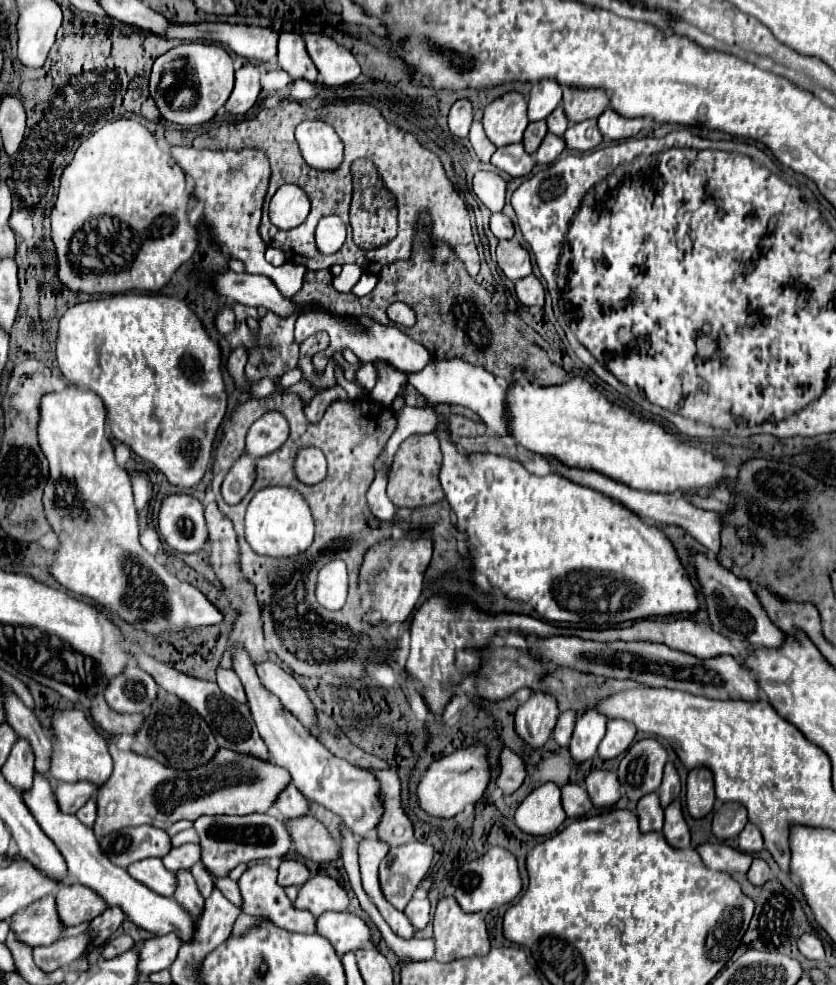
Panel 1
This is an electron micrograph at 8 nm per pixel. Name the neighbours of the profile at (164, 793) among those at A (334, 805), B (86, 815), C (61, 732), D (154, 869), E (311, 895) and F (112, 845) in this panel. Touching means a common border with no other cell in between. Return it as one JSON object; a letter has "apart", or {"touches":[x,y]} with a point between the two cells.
{"A":{"touches":[282,768]},"B":{"touches":[95,813]},"C":{"touches":[112,764]},"D":"apart","E":"apart","F":{"touches":[134,826]}}

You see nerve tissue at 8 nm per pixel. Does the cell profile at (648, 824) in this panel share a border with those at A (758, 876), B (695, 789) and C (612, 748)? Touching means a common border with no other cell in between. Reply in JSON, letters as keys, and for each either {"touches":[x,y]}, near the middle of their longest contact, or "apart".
{"A":"apart","B":"apart","C":"apart"}

